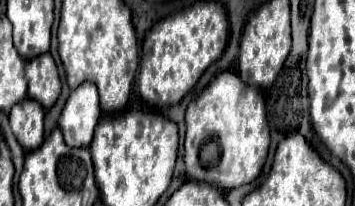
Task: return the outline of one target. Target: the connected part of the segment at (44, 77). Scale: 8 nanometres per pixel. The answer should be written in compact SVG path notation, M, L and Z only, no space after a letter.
M43 54L37 60L27 60L25 76L29 82L29 98L37 100L45 110L49 110L61 92L57 66L51 54Z

